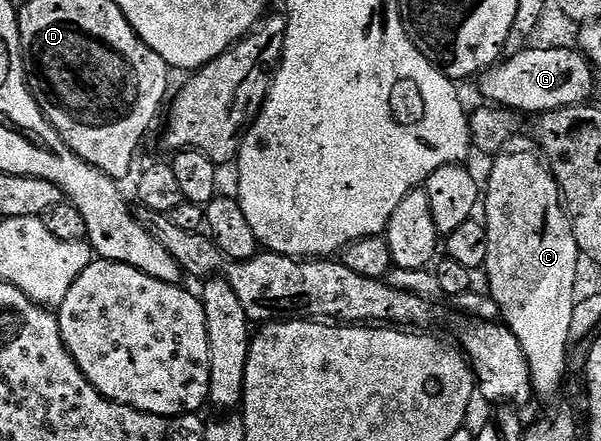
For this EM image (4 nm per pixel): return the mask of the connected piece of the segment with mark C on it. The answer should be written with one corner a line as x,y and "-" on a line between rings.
505,151
500,154
496,158
497,161
493,165
493,170
489,173
489,185
487,181
487,188
484,190
483,193
483,213
485,209
485,214
483,214
483,220
485,223
485,226
487,227
487,263
485,264
485,268
483,270
483,276
486,277
487,280
489,280
489,293
491,296
493,296
493,301
495,304
497,304
497,309
499,312
501,312
500,320
503,322
503,324
508,327
512,333
515,335
515,339
519,339
519,347
523,347
523,355
527,355
527,363
529,364
529,370
531,371
531,379
533,380
533,391
534,394
538,398
540,397
553,397
556,395
557,392
561,389
561,384
565,381
565,372
569,369
569,347
571,347
571,340
569,337
569,332
571,331
571,319
575,312
575,307
579,300
579,293
577,293
577,261
579,262
579,250
577,248
577,244
575,243
575,235
573,234
573,225
569,222
569,214
563,204
563,198
561,196
561,188
557,186
557,180
553,178
552,173
549,172
548,164
536,152
533,153
509,153
510,151

